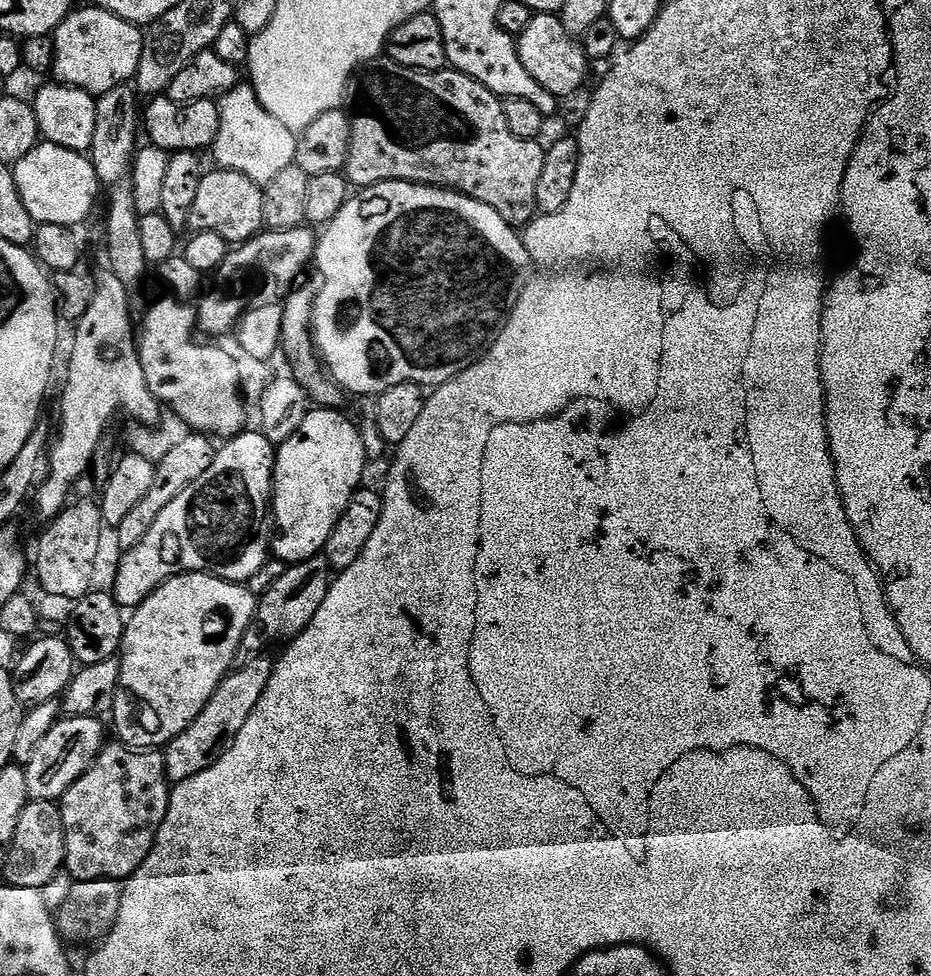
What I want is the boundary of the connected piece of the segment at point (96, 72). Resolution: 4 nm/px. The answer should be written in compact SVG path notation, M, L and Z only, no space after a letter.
M77 7L68 13L54 33L56 49L51 75L57 84L69 84L99 98L118 86L129 83L142 58L144 32L129 20L122 19L105 8Z

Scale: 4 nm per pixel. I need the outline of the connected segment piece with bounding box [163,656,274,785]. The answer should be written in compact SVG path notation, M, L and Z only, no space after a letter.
M252 656L244 665L233 667L224 677L224 681L210 694L210 702L202 706L202 714L182 730L163 749L164 765L169 781L173 785L180 784L194 774L200 774L214 762L218 762L221 754L228 749L232 739L246 726L246 718L250 718L250 710L258 706L258 698L262 698L262 690L266 690L266 682L270 682L270 674L274 667L273 657Z

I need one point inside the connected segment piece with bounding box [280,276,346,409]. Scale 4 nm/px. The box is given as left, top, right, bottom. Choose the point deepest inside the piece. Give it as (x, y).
(297, 345)

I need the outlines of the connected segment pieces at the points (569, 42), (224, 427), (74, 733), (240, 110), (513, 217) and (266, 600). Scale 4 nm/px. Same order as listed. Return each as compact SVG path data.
M533 15L530 26L526 26L516 40L516 49L530 78L557 98L574 95L588 80L590 61L584 52L584 45L577 37L571 36L559 16Z
M167 298L168 300L156 300L148 308L148 313L144 316L144 321L139 321L138 324L138 351L140 353L140 361L142 362L142 374L146 378L146 386L148 391L152 394L153 400L159 400L161 405L165 409L168 408L185 424L185 429L191 430L196 434L203 434L209 438L217 438L216 436L224 436L223 438L231 438L240 435L241 432L245 431L246 425L244 424L248 420L248 412L244 409L244 396L240 393L240 364L227 352L224 348L219 348L219 343L208 342L212 344L195 344L194 341L188 340L188 331L191 328L195 329L197 327L196 315L193 309L189 307L187 303L183 300L178 300L175 298Z
M64 716L57 720L56 725L38 742L38 750L34 750L34 758L24 768L26 774L26 790L34 800L59 801L60 797L70 790L70 786L86 772L96 760L96 755L104 748L103 719L94 716Z
M241 82L217 101L220 110L218 138L212 147L217 164L225 171L246 174L251 181L266 185L286 167L295 163L297 133L283 126L260 102L251 83Z
M377 58L372 63L356 69L346 86L344 95L353 100L356 103L357 110L360 111L357 116L351 117L352 141L350 142L348 165L343 170L343 175L347 176L349 185L363 190L387 180L409 180L411 184L426 184L438 188L447 188L454 192L461 192L464 196L469 196L486 206L490 206L490 210L498 210L498 214L502 214L504 221L513 226L526 226L537 215L535 194L537 193L538 180L542 175L545 145L540 140L514 138L514 134L510 134L510 126L506 126L506 116L501 97L494 95L490 90L486 90L486 86L482 86L482 82L455 70L419 72L413 68L398 66L387 58Z
M323 555L285 567L282 578L278 578L278 582L274 582L274 586L259 597L255 623L258 628L260 624L261 634L268 640L291 641L299 632L306 630L306 626L310 626L310 618L318 614L318 606L322 606L322 598L326 598L332 582L333 577Z

